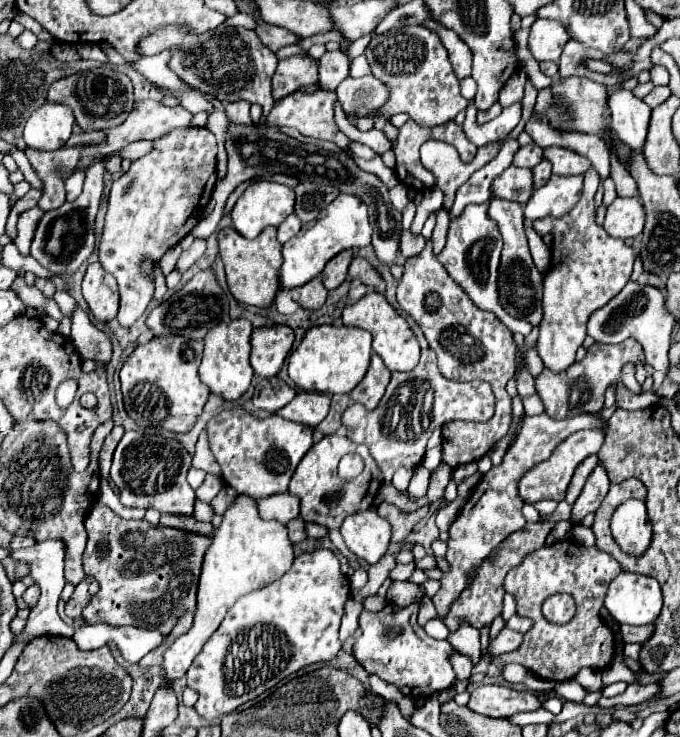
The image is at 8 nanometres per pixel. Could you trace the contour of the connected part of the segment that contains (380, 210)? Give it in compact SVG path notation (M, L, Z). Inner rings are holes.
M231 124L229 132L227 132L227 156L229 156L229 168L227 168L227 176L223 180L217 180L215 190L213 190L213 200L217 202L213 212L195 225L191 233L195 238L203 238L205 240L216 231L219 221L223 217L225 202L229 198L229 194L241 184L247 182L255 176L263 176L263 174L291 174L297 176L301 182L303 180L311 180L317 184L333 184L337 186L343 194L359 194L363 198L363 202L367 202L369 210L369 220L371 226L375 226L373 230L373 248L375 254L379 258L379 262L383 264L393 264L399 256L399 238L401 238L401 214L391 206L389 202L389 194L387 194L387 186L369 172L363 172L355 160L347 158L345 154L333 154L333 152L325 152L323 148L317 148L313 144L303 144L297 138L291 138L279 130L271 130L271 128L261 128L261 126L237 126ZM243 142L257 142L253 150L253 154L249 156L249 160L243 160Z

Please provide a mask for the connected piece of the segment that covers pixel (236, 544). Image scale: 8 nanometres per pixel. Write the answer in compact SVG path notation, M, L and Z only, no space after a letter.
M239 496L233 506L223 514L223 522L217 528L213 542L205 554L193 628L185 636L177 638L163 656L165 660L161 668L165 678L173 682L183 676L189 670L193 658L201 652L207 638L225 618L229 606L233 606L243 594L251 594L281 578L291 568L293 558L295 556L293 546L287 538L287 528L277 520L261 520L255 508L255 500L249 496Z

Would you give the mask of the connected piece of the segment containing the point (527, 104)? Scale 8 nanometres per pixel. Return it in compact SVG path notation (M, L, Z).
M527 78L527 82L524 88L524 97L522 99L522 117L519 124L511 131L509 136L505 138L505 142L507 140L511 140L511 138L517 138L521 133L521 130L524 130L524 126L532 115L532 111L536 102L538 90L531 84L529 78Z

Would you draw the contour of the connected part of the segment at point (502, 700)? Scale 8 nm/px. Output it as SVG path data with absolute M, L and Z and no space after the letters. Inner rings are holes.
M477 686L471 692L471 700L467 704L473 712L485 714L491 718L509 718L519 712L531 712L541 708L539 698L525 690L513 690L509 686Z

